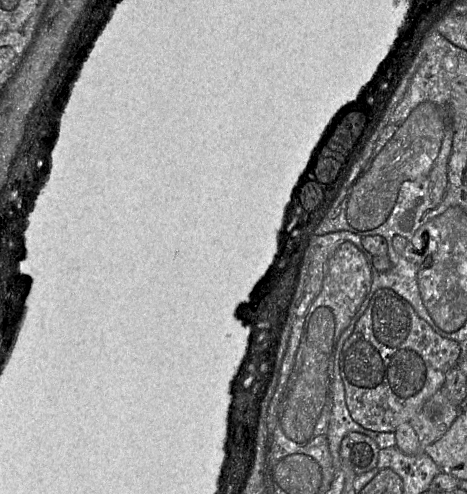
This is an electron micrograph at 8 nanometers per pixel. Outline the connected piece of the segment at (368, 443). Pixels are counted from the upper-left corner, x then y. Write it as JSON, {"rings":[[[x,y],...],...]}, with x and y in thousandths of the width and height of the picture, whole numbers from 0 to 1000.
{"rings":[[[769,874],[741,879],[728,899],[726,921],[762,962],[805,945],[814,907],[788,881]]]}

